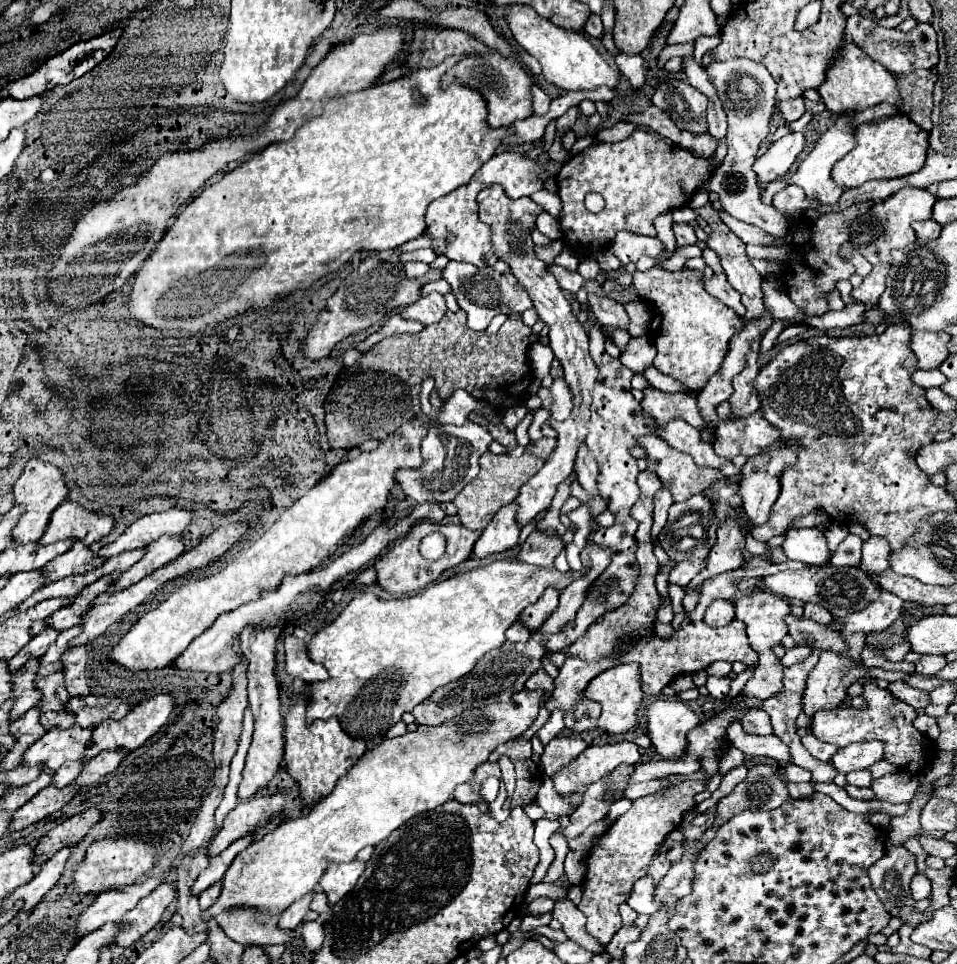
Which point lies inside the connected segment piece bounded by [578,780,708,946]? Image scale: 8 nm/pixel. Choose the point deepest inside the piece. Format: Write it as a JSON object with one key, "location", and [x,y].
{"location":[621,856]}

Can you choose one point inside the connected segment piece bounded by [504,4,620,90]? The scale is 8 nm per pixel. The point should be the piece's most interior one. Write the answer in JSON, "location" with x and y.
{"location":[568,60]}

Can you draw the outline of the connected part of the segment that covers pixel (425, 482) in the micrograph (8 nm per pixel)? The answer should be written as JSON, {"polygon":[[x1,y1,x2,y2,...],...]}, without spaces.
{"polygon":[[466,420,462,426,428,426,420,450,424,464,420,468,400,468,394,480,402,486,404,494,414,502,452,502,460,490,478,476,478,458,488,450,492,438,486,428]]}

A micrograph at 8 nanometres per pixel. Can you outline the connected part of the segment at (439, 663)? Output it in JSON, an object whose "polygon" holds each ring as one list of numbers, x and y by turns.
{"polygon":[[494,560,494,562,486,564,486,566,476,568,476,570,470,570,470,572,464,572,464,574,456,574,456,576,452,576,452,578,448,578,448,580,436,582,436,584,432,584,432,586,428,586,428,588,412,594,412,596,378,600,378,598,376,598,374,594,370,594,370,592,360,592,360,594,356,594,356,596,352,598,352,602,340,612,340,616,338,616,336,620,328,622,324,628,320,628,320,630,312,636,312,640,306,644,308,656,310,656,314,662,320,662,320,664,328,670,328,674,330,674,328,680,324,680,324,682,312,682,312,684,308,684,310,690,306,692,306,696,308,696,310,700,308,700,308,708,306,708,306,722,312,724,316,718,328,720,330,716,336,716,336,718,340,720,342,730,344,730,348,736,352,736,352,738,356,738,356,740,364,740,364,742,368,742,368,744,382,740,384,734,388,732,388,728,394,726,394,724,402,718,400,714,412,712,412,708,414,708,416,704,420,704,424,698,428,698,438,686,444,686,446,682,452,682,452,680,462,678,464,674,468,674,468,672,478,664,478,658,482,658,482,656,484,656,486,652,490,652,492,648,502,646,502,642,506,640,504,634,506,634,506,630,516,622,518,614,520,614,526,606,538,602,538,598,544,594,544,590,546,590,548,586,552,586,552,588,556,588,556,590,564,590,570,582,572,582,572,574,562,574,562,572,558,572,556,568,538,568,538,566,522,564,522,562,518,562,518,560]]}

